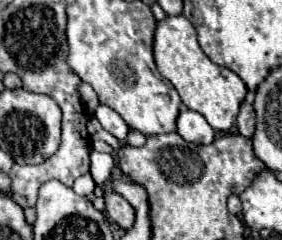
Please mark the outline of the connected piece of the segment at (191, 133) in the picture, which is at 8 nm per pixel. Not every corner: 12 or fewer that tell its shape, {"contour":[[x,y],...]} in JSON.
{"contour":[[189,108],[177,118],[177,132],[193,144],[211,144],[215,130]]}

